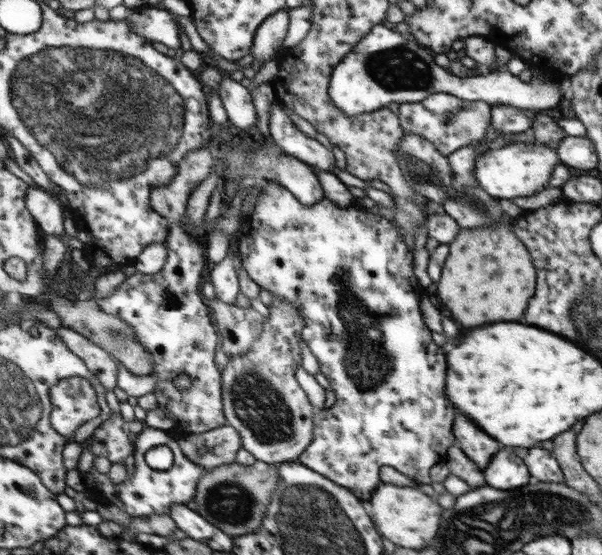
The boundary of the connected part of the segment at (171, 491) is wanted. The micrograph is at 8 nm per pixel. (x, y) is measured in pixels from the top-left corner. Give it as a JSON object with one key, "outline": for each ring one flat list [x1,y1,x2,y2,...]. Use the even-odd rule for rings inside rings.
{"outline":[[146,426,143,431,137,435,135,440,135,470,132,477,127,477,122,483,115,484,111,482,108,473,99,473,93,467,85,475,86,490,93,494,93,499,105,504,115,504,130,514,131,517,144,517,152,514,170,514,172,504,189,504,191,498,196,495,196,486,201,480,203,474,207,472,204,468,195,464,184,455,180,448,179,441,161,429,155,429],[155,446,167,446,174,455,174,463,169,470,153,470,146,462,145,455,147,450]]}

